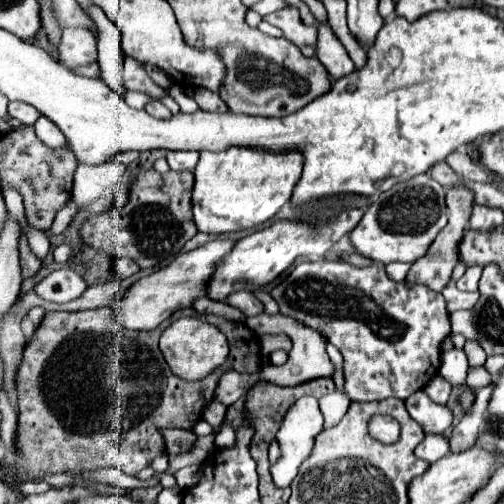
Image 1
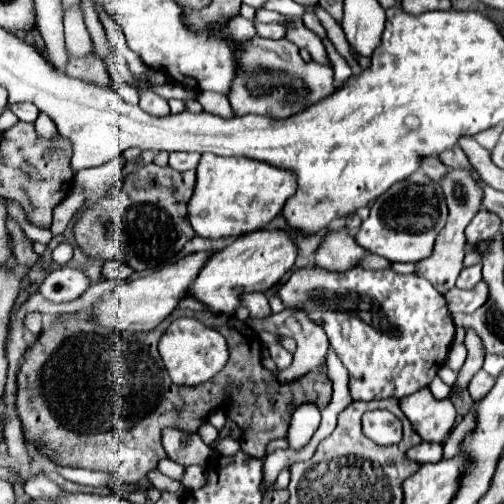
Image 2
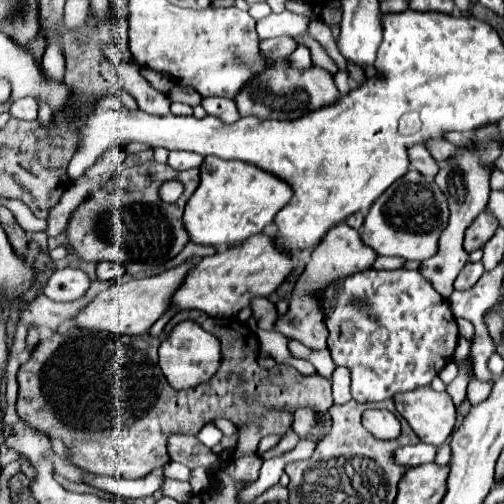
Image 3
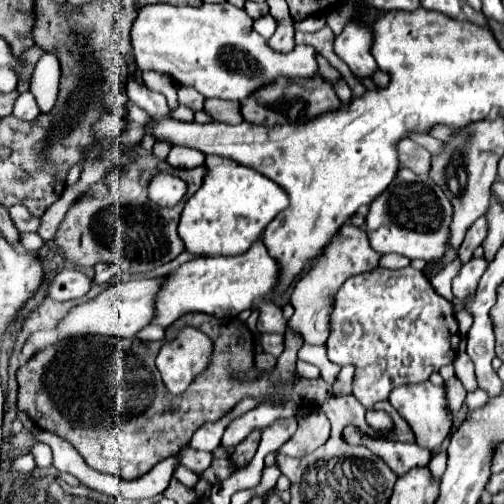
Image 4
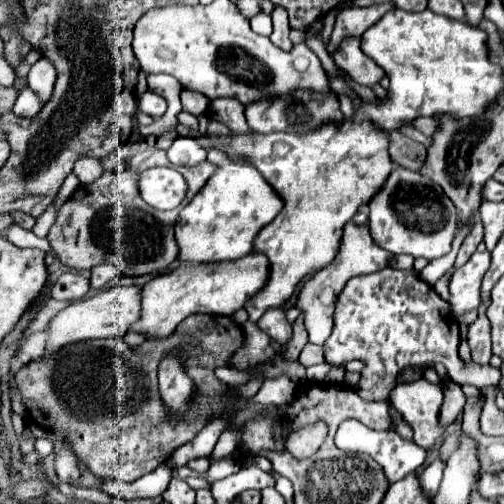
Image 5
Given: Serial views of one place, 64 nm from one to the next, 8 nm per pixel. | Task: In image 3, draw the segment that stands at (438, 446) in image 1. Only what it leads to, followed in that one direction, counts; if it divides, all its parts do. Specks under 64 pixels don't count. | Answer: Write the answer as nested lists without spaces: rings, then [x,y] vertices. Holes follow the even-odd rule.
[[[422,442],[416,446],[402,446],[396,450],[396,462],[408,468],[434,462],[434,458],[436,458],[436,446],[422,444]]]

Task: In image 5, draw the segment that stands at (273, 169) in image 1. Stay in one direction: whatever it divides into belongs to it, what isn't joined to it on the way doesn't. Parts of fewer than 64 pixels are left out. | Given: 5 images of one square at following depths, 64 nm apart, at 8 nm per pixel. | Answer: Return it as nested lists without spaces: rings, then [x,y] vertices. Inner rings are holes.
[[[214,148],[208,150],[207,160],[216,166],[216,172],[180,212],[174,228],[180,258],[184,262],[238,260],[252,252],[252,240],[268,222],[276,218],[284,202],[280,202],[276,190],[250,164],[236,164],[228,160],[224,152]]]

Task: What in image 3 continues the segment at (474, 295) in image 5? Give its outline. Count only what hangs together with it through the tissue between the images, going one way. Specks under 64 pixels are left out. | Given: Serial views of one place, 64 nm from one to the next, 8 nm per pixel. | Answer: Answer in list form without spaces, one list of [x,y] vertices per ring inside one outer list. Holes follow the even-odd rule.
[[[468,262],[468,264],[462,268],[462,272],[458,274],[458,278],[456,278],[456,282],[454,282],[454,288],[456,288],[456,290],[468,290],[468,288],[472,288],[472,286],[478,282],[478,278],[482,276],[482,272],[484,272],[482,262],[474,262],[474,264]]]

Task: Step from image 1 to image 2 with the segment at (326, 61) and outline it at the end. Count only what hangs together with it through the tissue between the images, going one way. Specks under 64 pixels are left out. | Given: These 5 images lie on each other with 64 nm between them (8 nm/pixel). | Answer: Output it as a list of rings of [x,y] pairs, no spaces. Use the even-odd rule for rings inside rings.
[[[324,38],[322,42],[324,42],[324,46],[326,46],[328,62],[330,62],[332,70],[334,70],[334,84],[336,84],[336,86],[340,86],[342,82],[346,82],[346,80],[348,80],[348,76],[352,76],[352,68],[350,68],[350,66],[348,66],[348,62],[338,54],[338,50],[334,48],[334,44],[332,44],[328,38]]]

